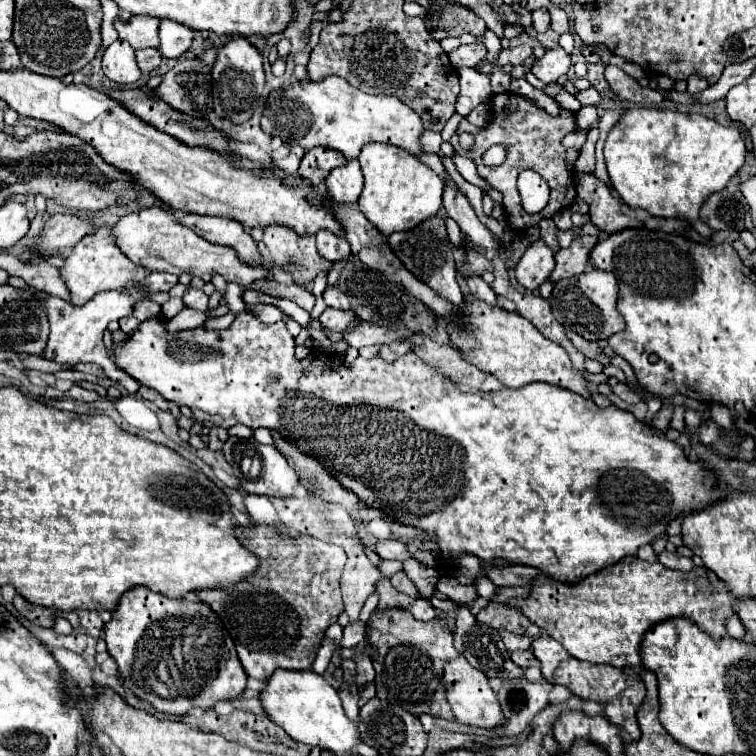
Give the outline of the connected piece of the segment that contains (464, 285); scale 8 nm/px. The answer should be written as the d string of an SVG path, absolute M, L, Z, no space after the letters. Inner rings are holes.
M458 278L458 284L460 284L464 296L472 294L472 298L476 298L476 300L482 300L490 306L498 306L494 290L482 278Z

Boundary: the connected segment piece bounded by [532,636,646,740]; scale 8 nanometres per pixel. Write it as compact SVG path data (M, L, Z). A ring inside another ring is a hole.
M540 636L540 638L532 640L532 650L534 650L534 656L540 660L542 676L550 684L562 684L578 698L594 700L594 702L602 704L606 708L606 714L616 714L616 722L628 730L632 740L640 738L636 712L646 696L646 688L644 688L640 674L636 674L634 668L620 670L620 668L614 668L608 664L590 664L590 662L576 660L550 636Z

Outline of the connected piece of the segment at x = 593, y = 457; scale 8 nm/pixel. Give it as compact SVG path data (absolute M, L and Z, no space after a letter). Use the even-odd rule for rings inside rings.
M240 312L232 326L228 330L220 332L208 332L204 328L196 328L194 332L200 332L198 336L192 336L194 342L190 342L192 330L178 332L170 338L170 334L164 328L162 318L150 318L136 328L130 338L124 344L114 344L114 354L116 354L116 364L128 372L132 378L136 378L140 384L154 388L160 392L166 400L176 402L178 406L188 406L200 420L200 422L212 422L222 428L230 428L234 424L244 424L248 428L260 428L266 426L268 430L276 430L286 442L298 446L304 454L316 458L338 482L342 488L354 492L368 508L378 508L392 520L404 526L414 526L424 530L432 540L438 544L438 558L448 564L456 566L460 556L472 554L480 558L482 562L494 562L494 560L504 560L512 564L524 564L542 570L550 578L564 582L564 584L578 584L590 574L596 574L610 564L620 562L624 556L634 556L642 544L650 544L656 536L664 534L666 524L684 512L700 510L702 506L708 506L710 502L716 502L720 498L722 490L714 488L716 480L714 476L706 474L702 464L690 464L682 452L682 448L670 440L666 440L664 432L658 432L650 428L648 424L638 422L632 412L620 410L616 406L610 408L598 408L592 400L586 400L566 388L554 386L554 384L544 384L544 382L534 382L526 384L518 390L512 388L500 388L498 392L462 392L452 378L446 374L440 374L436 366L424 364L414 352L408 352L400 356L394 362L384 360L382 356L374 356L370 360L356 358L352 366L346 366L344 362L330 362L332 356L320 354L320 352L310 352L306 358L298 360L294 356L294 338L286 330L284 322L274 322L274 324L264 324L250 312ZM400 510L408 510L408 518L400 514Z

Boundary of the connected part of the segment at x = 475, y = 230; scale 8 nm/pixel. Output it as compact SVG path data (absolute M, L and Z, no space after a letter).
M446 186L444 188L444 200L442 200L444 208L446 208L446 214L450 218L456 220L456 224L460 226L460 232L464 236L468 236L472 240L474 246L478 248L484 248L486 252L498 252L500 248L500 242L496 240L496 236L478 220L474 208L470 206L470 202L466 200L466 196L452 188L452 186Z

